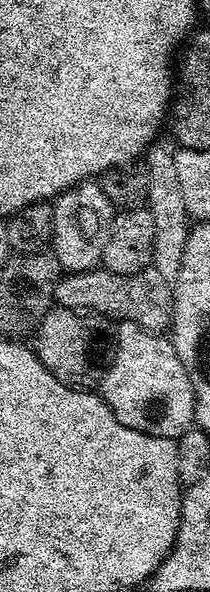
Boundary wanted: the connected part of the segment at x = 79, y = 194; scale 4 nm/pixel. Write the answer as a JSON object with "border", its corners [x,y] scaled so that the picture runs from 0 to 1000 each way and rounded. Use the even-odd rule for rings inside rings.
{"border":[[[448,302],[357,311],[262,333],[238,417],[305,461],[419,459],[486,441],[533,363],[538,348]]]}

